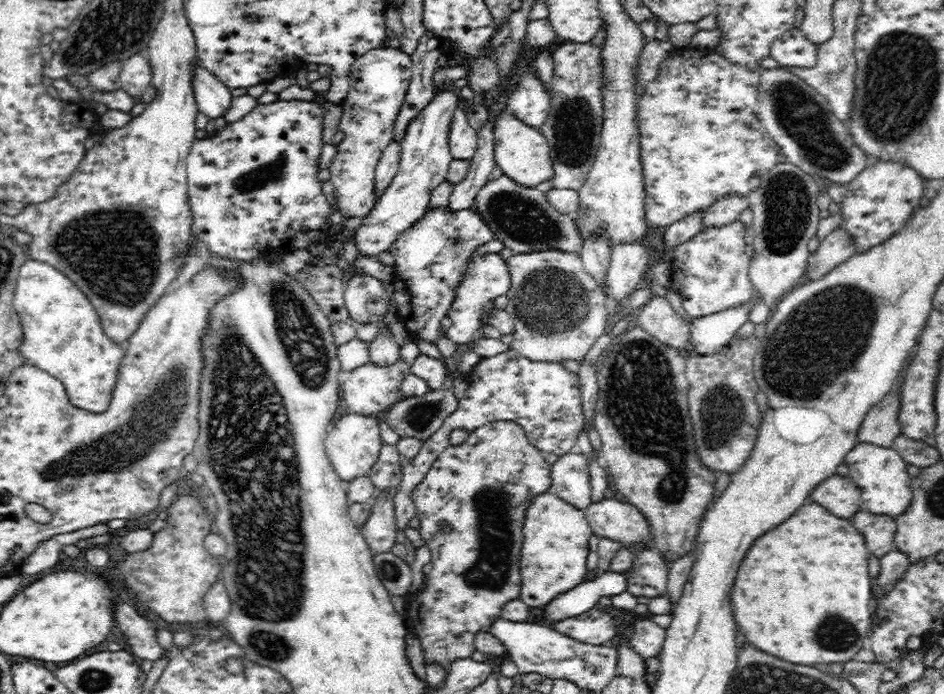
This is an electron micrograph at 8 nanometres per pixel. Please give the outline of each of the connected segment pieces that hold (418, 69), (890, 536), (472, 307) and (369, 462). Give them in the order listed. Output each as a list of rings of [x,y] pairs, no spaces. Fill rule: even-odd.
[[[426,31],[418,40],[416,50],[411,54],[413,75],[405,94],[404,104],[394,122],[394,139],[401,141],[408,123],[420,114],[434,98],[432,76],[439,68],[436,61],[443,53],[443,46],[432,31]]]
[[[860,510],[851,520],[856,530],[864,535],[870,554],[882,558],[895,548],[897,524],[894,517]]]
[[[488,253],[476,255],[468,264],[464,278],[454,288],[454,303],[448,312],[448,318],[452,325],[448,328],[446,335],[457,345],[466,347],[470,344],[476,330],[480,330],[482,318],[484,318],[484,306],[494,298],[507,294],[510,290],[510,269],[507,260],[500,253]]]
[[[347,412],[333,426],[330,426],[325,440],[325,452],[343,481],[350,482],[356,477],[367,476],[370,468],[378,460],[380,450],[384,446],[378,427],[380,421],[380,418],[373,418],[371,415]]]

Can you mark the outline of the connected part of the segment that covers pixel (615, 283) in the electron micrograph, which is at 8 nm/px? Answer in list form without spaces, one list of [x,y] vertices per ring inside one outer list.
[[[621,243],[611,249],[605,280],[608,299],[616,304],[638,290],[638,282],[648,270],[648,251],[640,243]]]

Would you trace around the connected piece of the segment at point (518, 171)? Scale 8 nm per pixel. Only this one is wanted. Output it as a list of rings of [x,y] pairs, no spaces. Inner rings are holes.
[[[504,110],[494,120],[494,146],[495,164],[518,185],[537,188],[538,184],[553,180],[555,172],[551,148],[538,127],[528,126],[514,114]]]

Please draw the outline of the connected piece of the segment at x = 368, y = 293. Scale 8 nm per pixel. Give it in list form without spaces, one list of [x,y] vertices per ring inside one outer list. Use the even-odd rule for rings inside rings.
[[[366,273],[353,274],[343,297],[352,324],[379,323],[393,307],[386,283]]]

